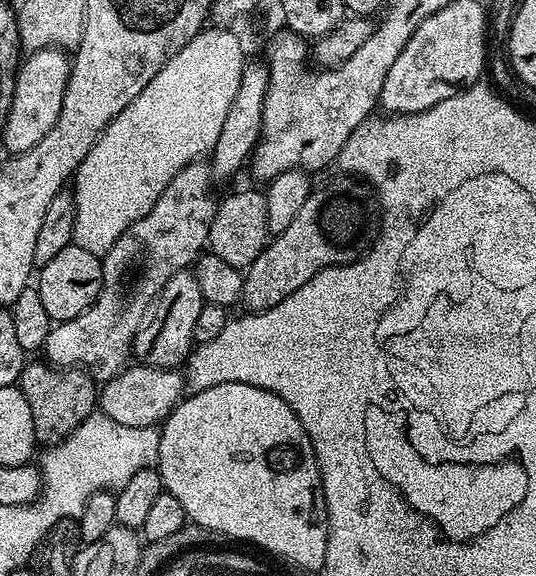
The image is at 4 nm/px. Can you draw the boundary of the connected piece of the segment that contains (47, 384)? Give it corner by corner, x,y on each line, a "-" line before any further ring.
30,360
22,368
20,385
24,400
28,400
28,408
32,408
32,424
39,443
62,442
82,421
95,413
98,390
94,379
85,370
59,368
45,360

